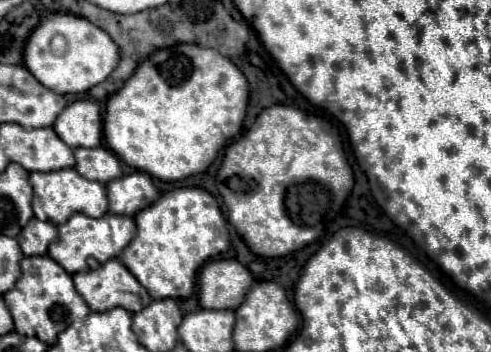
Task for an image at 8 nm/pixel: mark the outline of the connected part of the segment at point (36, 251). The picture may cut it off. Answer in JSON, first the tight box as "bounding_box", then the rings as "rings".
{"bounding_box":[16,217,58,255],"rings":[[[32,217],[16,239],[24,255],[46,255],[48,245],[58,239],[58,231],[54,223]]]}

